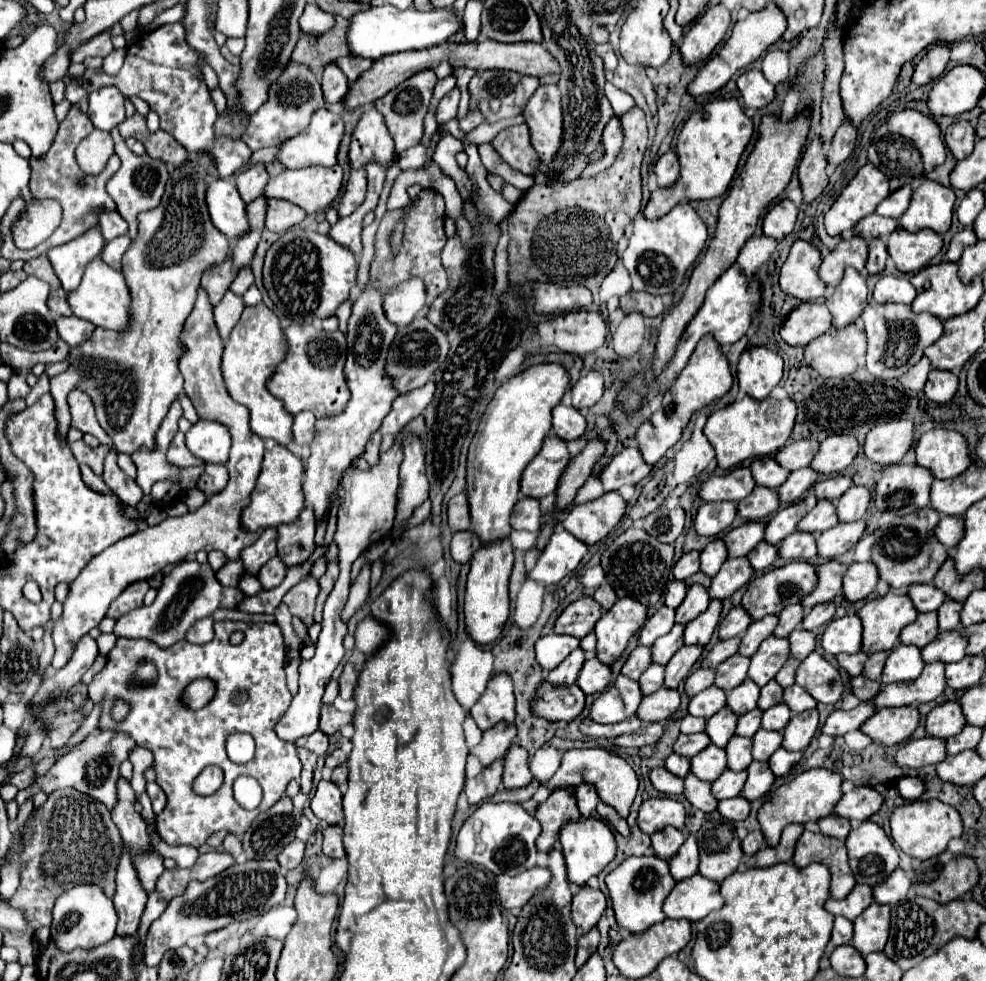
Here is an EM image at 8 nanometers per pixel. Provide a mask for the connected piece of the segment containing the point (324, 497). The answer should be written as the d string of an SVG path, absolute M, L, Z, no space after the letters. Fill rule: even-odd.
M372 284L362 290L362 294L354 300L352 316L348 322L348 360L346 360L346 380L350 388L350 400L342 414L334 418L322 418L316 422L316 436L310 444L312 454L306 462L306 476L302 482L306 502L312 504L316 522L320 524L330 506L330 494L338 488L338 480L344 470L364 452L370 436L380 428L382 420L392 410L392 402L396 400L396 390L390 384L390 378L384 374L384 360L392 338L396 336L396 326L390 324L382 310L382 292L372 288Z

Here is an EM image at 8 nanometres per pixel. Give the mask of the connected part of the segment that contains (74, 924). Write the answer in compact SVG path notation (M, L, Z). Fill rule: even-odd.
M76 886L66 890L54 906L54 922L52 922L52 940L58 950L72 952L76 948L96 948L104 942L110 942L116 934L116 912L112 900L104 896L98 886Z

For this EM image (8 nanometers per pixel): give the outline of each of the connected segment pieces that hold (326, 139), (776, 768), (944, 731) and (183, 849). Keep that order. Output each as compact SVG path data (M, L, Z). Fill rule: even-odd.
M320 108L312 116L312 122L304 134L282 142L276 162L280 162L284 168L334 166L342 134L344 124L340 114Z
M780 748L780 750L776 750L772 754L772 758L768 760L768 764L770 764L770 768L772 768L772 772L776 776L784 776L800 758L802 758L802 752L790 752L790 750Z
M944 702L936 706L926 718L926 734L944 740L960 734L964 726L966 726L964 712L960 710L958 702Z
M150 838L152 846L166 858L173 858L177 861L177 866L179 868L190 868L192 864L196 862L198 858L198 850L192 848L192 846L168 846L164 840L160 838Z

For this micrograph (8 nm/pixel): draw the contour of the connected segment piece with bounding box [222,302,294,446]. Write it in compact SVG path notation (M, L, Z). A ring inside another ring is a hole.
M264 304L250 306L242 312L242 318L234 326L228 342L224 344L224 354L222 354L222 376L224 384L230 392L230 396L248 406L250 410L250 430L252 434L260 436L262 440L276 440L278 444L288 446L292 442L292 422L294 416L284 410L284 404L274 398L266 390L266 380L272 376L274 368L280 364L284 358L284 332L280 326L280 320L276 314Z

